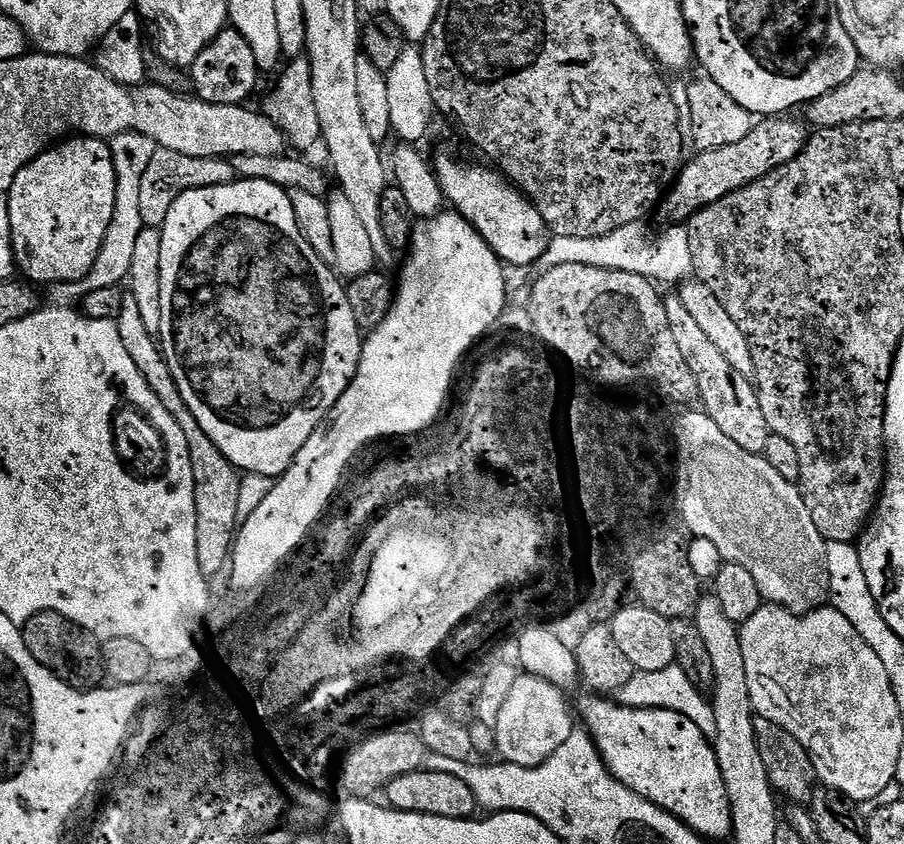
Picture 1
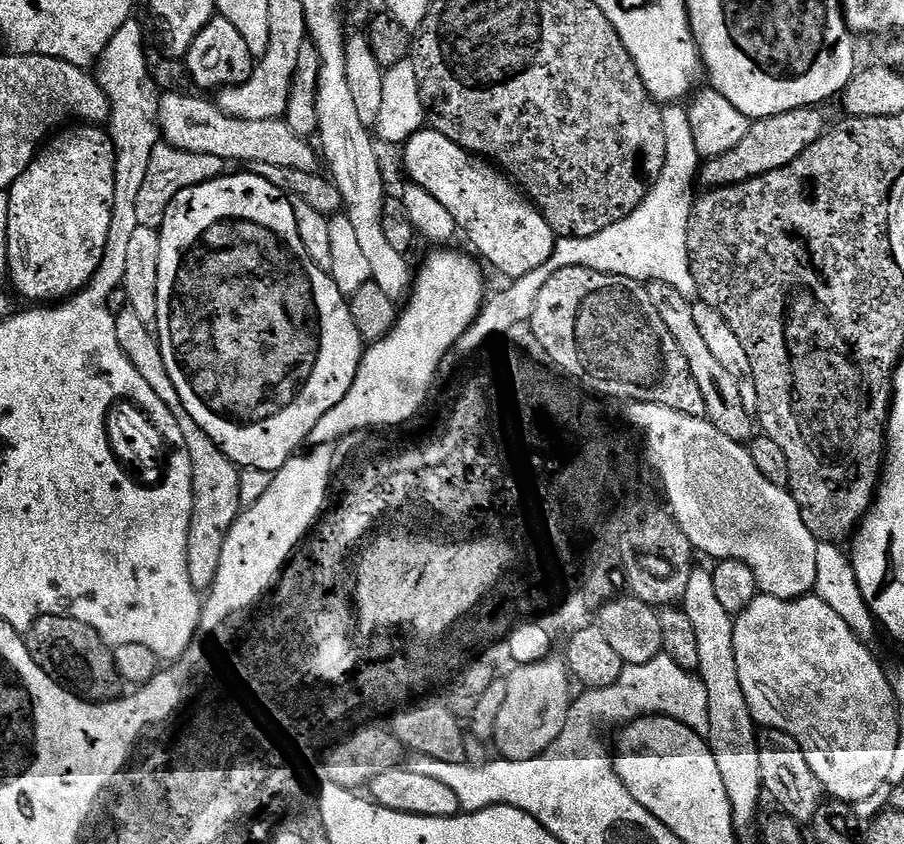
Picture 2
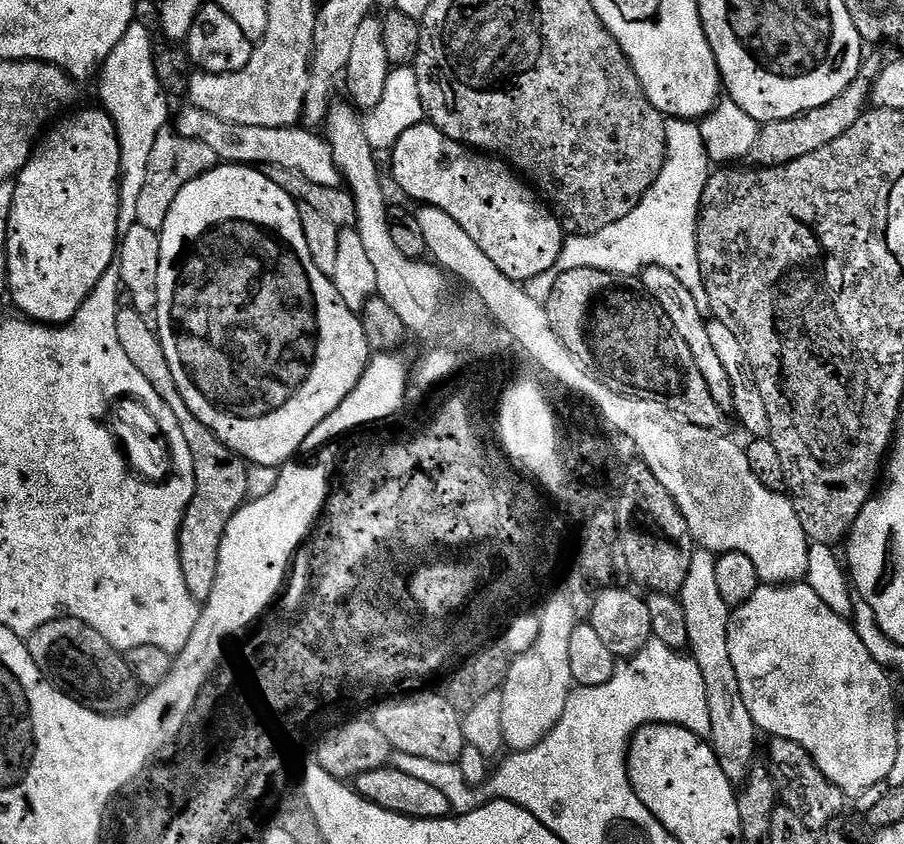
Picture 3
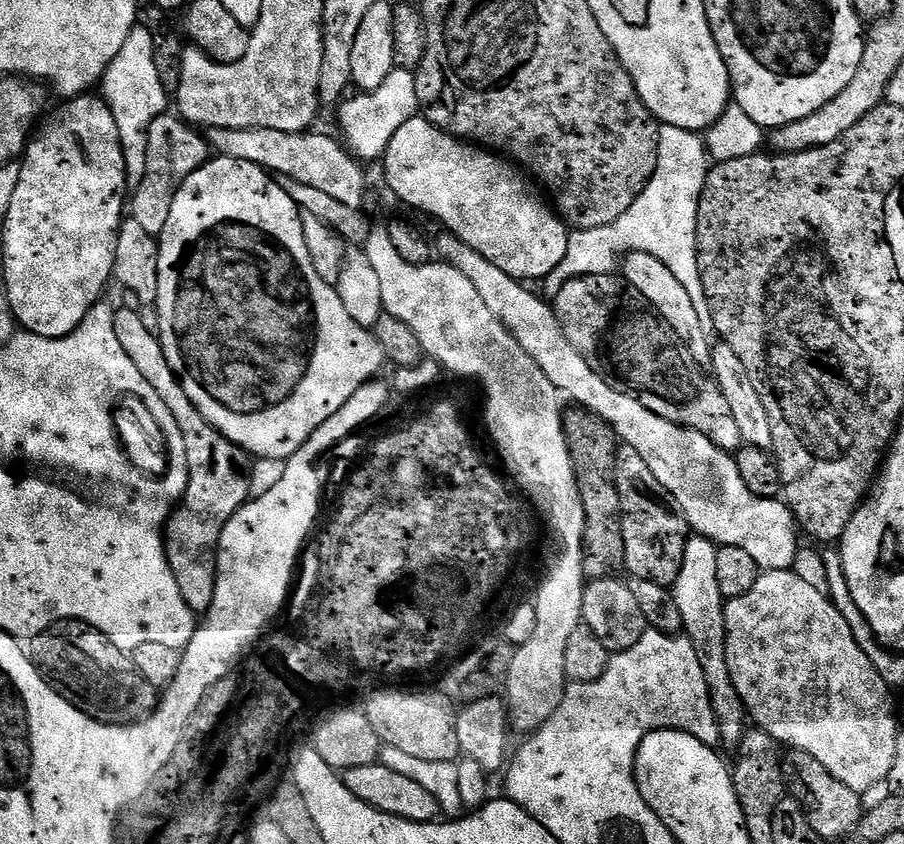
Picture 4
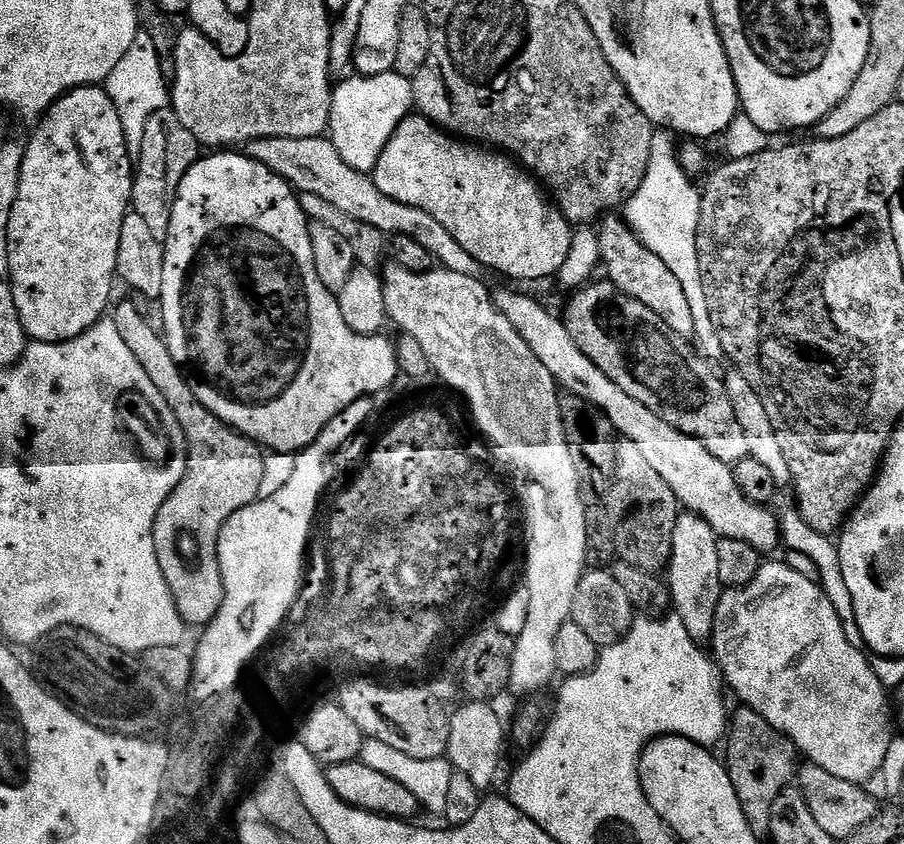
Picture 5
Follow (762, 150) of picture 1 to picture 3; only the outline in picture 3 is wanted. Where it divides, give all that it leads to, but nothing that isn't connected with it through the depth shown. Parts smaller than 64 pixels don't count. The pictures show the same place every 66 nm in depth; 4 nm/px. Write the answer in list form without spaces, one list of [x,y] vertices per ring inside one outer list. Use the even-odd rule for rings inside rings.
[[[869,55],[860,65],[860,72],[846,86],[846,90],[838,98],[826,102],[826,106],[818,106],[814,110],[806,110],[794,118],[782,118],[759,129],[756,145],[751,152],[751,159],[762,168],[777,168],[786,166],[790,162],[798,162],[798,158],[806,158],[806,154],[814,154],[814,150],[822,150],[822,146],[830,146],[834,138],[842,138],[854,122],[869,107],[872,98],[872,87],[880,74],[882,60]]]

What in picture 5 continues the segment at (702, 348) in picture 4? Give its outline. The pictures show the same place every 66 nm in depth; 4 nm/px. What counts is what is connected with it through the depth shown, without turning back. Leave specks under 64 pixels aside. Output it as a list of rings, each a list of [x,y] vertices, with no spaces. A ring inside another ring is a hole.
[[[609,214],[599,221],[598,235],[600,237],[600,259],[602,268],[605,268],[607,279],[612,281],[618,290],[630,294],[630,298],[638,298],[642,306],[650,306],[670,330],[681,334],[691,334],[694,330],[694,310],[690,310],[690,302],[686,298],[686,293],[682,290],[682,282],[674,278],[674,274],[650,250],[639,240],[632,229],[628,227],[627,219],[619,215]]]

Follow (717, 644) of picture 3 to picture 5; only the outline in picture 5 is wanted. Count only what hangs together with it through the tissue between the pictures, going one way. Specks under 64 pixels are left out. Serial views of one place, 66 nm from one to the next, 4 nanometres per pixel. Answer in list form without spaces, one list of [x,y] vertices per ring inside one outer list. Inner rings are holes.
[[[681,514],[678,518],[674,530],[672,561],[666,569],[666,581],[672,592],[671,607],[674,615],[698,642],[711,641],[714,614],[718,614],[722,591],[718,578],[718,537],[716,531],[699,514]]]

